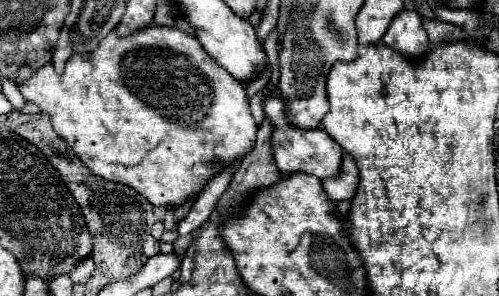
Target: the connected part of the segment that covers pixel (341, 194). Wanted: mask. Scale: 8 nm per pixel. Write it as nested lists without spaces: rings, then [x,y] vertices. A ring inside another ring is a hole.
[[[344,154],[342,158],[342,172],[338,178],[330,178],[324,180],[324,188],[326,194],[330,196],[330,200],[352,200],[358,188],[358,166],[354,162],[354,158],[350,154]]]

